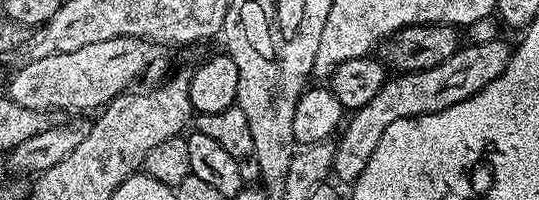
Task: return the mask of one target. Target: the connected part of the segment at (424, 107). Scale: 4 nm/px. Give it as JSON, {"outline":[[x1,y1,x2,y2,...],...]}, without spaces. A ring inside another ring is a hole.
{"outline":[[498,38,482,44,469,42,458,48,454,56,447,58,447,62,431,66,431,70,403,72,386,79,379,94,375,94,367,106,356,109,350,115,353,116,350,120,348,117,343,130,345,134,335,146,332,175,356,182,363,174,363,166,367,166,371,154,375,154,375,146,379,146,379,138,383,138,383,130,387,130,387,126,400,119,447,110,447,106,455,106,495,82,503,74,511,57,510,45,505,45,503,40]]}

